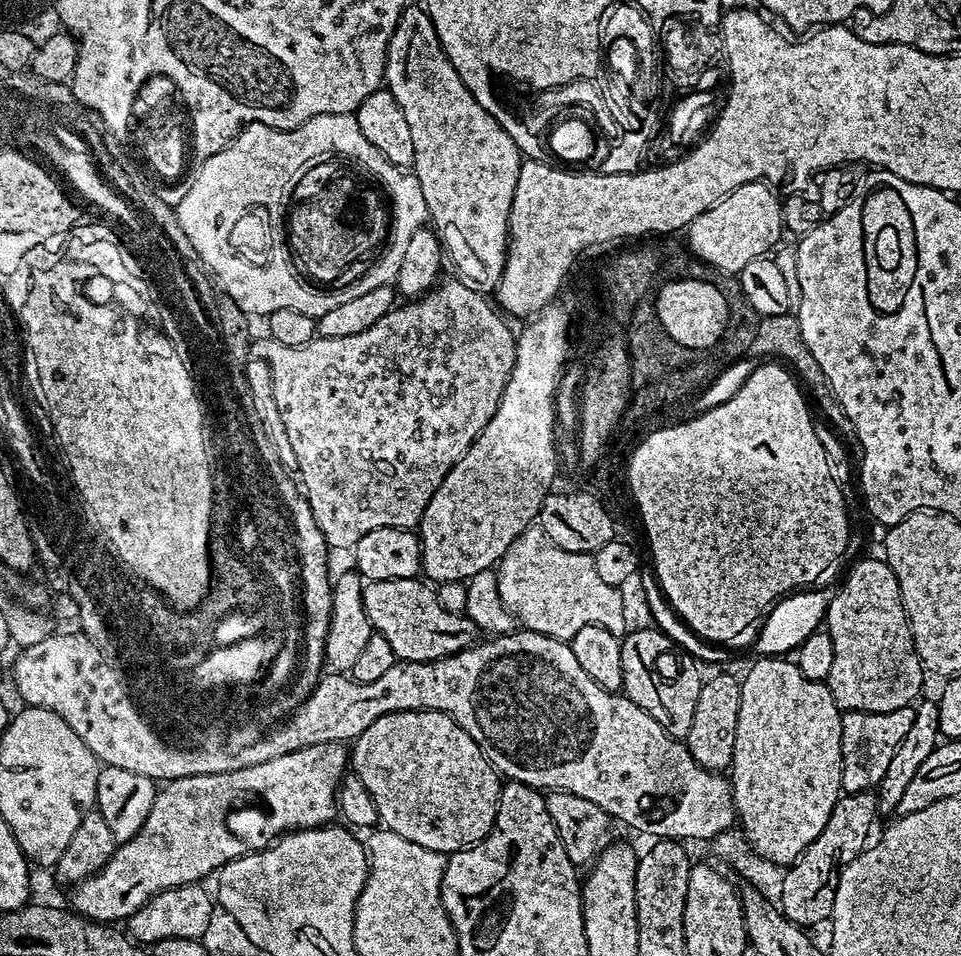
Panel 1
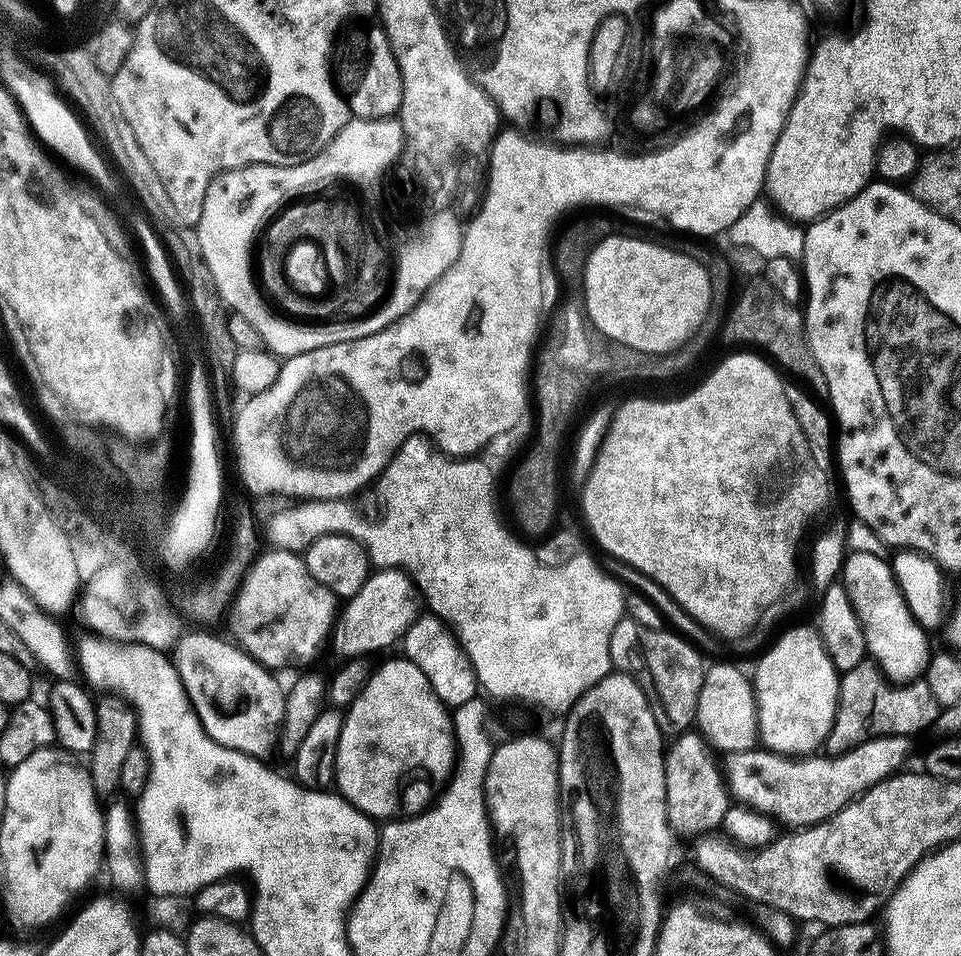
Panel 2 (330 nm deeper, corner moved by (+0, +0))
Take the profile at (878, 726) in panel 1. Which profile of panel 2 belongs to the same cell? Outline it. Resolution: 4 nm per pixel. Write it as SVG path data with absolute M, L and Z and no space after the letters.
M865 662L854 666L854 670L840 676L840 697L836 700L836 717L830 734L822 748L829 756L840 756L854 750L867 740L877 740L879 736L914 737L923 728L931 729L936 723L936 715L941 710L939 702L930 694L930 686L923 678L911 682L892 683L876 667Z

